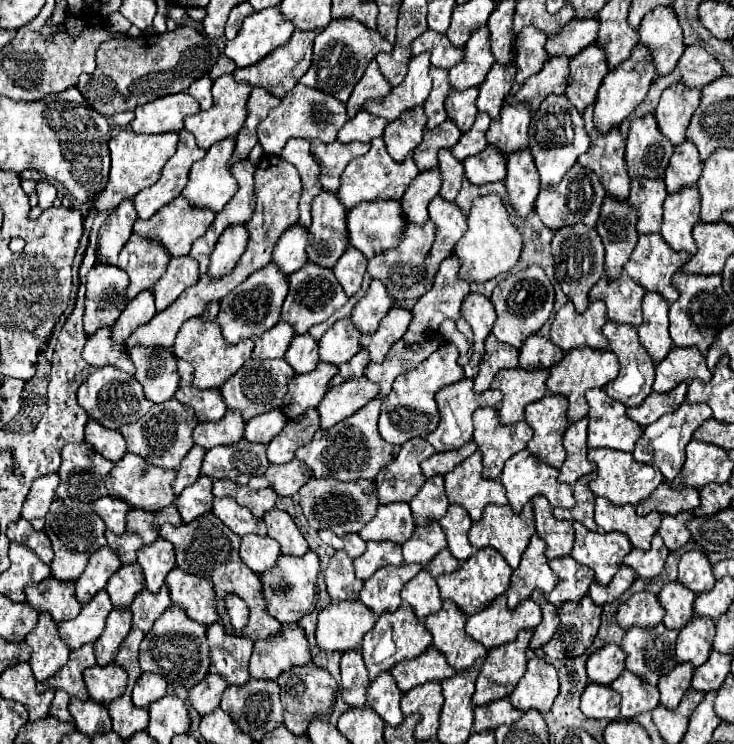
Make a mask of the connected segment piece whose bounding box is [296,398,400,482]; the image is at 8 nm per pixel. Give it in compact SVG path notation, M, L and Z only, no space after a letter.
M380 398L370 400L362 410L338 422L330 430L318 430L310 444L296 450L296 458L310 466L314 478L338 478L342 482L360 480L360 478L374 480L376 474L386 464L390 464L400 452L400 446L392 446L384 442L384 438L380 438L380 432L378 432L380 406L382 406Z

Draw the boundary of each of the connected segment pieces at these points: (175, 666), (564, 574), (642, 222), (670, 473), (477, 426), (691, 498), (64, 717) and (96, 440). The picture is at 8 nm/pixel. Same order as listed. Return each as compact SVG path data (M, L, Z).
M170 606L154 622L154 628L142 640L142 648L140 648L142 672L160 674L166 678L170 686L192 688L206 678L208 666L210 666L210 658L208 658L206 626L190 620L180 606Z
M572 556L550 560L550 568L556 572L558 582L548 594L548 600L558 608L566 602L580 602L580 598L586 596L590 584L594 582L594 572L588 566L574 562Z
M636 178L630 188L630 198L626 200L628 206L636 208L638 212L638 234L652 234L660 232L662 222L662 204L668 192L662 180L646 180Z
M684 402L676 412L664 414L660 420L656 420L654 424L644 428L644 434L636 442L636 448L632 452L634 460L642 462L642 464L656 466L662 472L662 476L666 478L666 482L672 482L678 476L680 468L684 466L684 458L686 458L684 448L686 448L686 444L692 440L692 434L696 432L696 428L702 426L702 422L706 422L708 418L712 418L712 410L708 406L704 406L704 404L696 406L696 404Z
M478 408L474 412L474 442L482 454L482 476L496 480L504 462L524 450L532 438L532 428L526 422L502 426L496 408Z
M666 482L660 484L646 500L642 500L636 506L636 514L644 516L648 512L660 512L660 514L678 514L678 512L692 512L696 506L700 506L700 496L696 488L690 486L678 486L670 488Z
M56 690L56 696L54 696L54 702L52 702L50 714L54 718L58 718L60 722L70 722L72 720L72 714L68 712L68 694L64 690Z
M88 420L84 434L86 434L84 440L90 442L90 446L98 454L102 454L106 460L118 462L126 454L126 442L118 430L108 430L108 428L100 426L98 422Z

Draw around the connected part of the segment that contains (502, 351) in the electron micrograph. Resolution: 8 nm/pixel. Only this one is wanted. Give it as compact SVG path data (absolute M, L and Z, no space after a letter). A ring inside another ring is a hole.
M492 334L486 338L486 354L480 362L480 370L474 378L474 392L484 392L490 388L492 378L496 376L498 370L504 368L516 368L518 366L518 350L498 342Z

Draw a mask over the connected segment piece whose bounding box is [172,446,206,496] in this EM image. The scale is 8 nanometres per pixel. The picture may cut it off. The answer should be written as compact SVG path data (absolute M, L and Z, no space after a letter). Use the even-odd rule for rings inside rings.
M192 446L192 450L184 456L180 468L176 470L176 480L172 482L172 488L174 488L174 494L180 496L180 492L184 488L188 488L190 484L194 484L200 476L200 464L202 464L202 458L204 458L206 450L200 448L200 446Z

